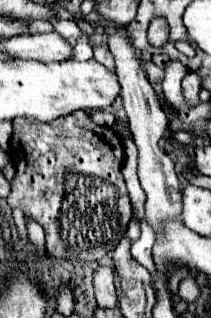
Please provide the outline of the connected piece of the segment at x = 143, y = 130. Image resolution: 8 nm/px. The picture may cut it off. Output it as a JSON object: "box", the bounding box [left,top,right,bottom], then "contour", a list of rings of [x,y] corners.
{"box":[108,34,182,234],"contour":[[[110,34],[108,40],[110,52],[114,54],[116,60],[116,74],[122,86],[122,102],[124,102],[124,110],[128,116],[128,124],[134,136],[134,144],[138,146],[138,178],[140,178],[140,186],[146,192],[146,202],[144,202],[144,220],[146,224],[158,234],[164,232],[164,224],[168,220],[176,220],[182,224],[180,218],[180,210],[182,210],[182,202],[180,202],[180,178],[176,172],[176,164],[174,160],[158,146],[158,140],[164,136],[166,128],[168,128],[168,118],[160,108],[158,96],[154,92],[154,88],[150,86],[148,78],[146,78],[146,70],[140,64],[140,56],[136,54],[134,46],[130,44],[130,40],[122,34]]]}

